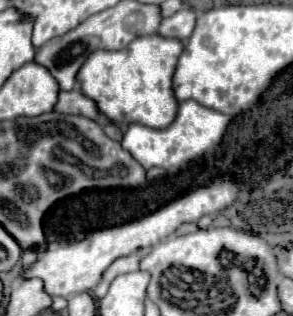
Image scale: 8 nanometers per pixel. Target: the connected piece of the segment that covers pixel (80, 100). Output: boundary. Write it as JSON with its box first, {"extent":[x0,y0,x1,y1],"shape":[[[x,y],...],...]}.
{"extent":[55,88,101,120],"shape":[[[73,88],[71,92],[61,90],[55,110],[61,112],[61,114],[79,114],[79,116],[85,116],[85,118],[91,118],[91,120],[101,118],[97,104],[91,98],[87,98],[79,88]]]}

